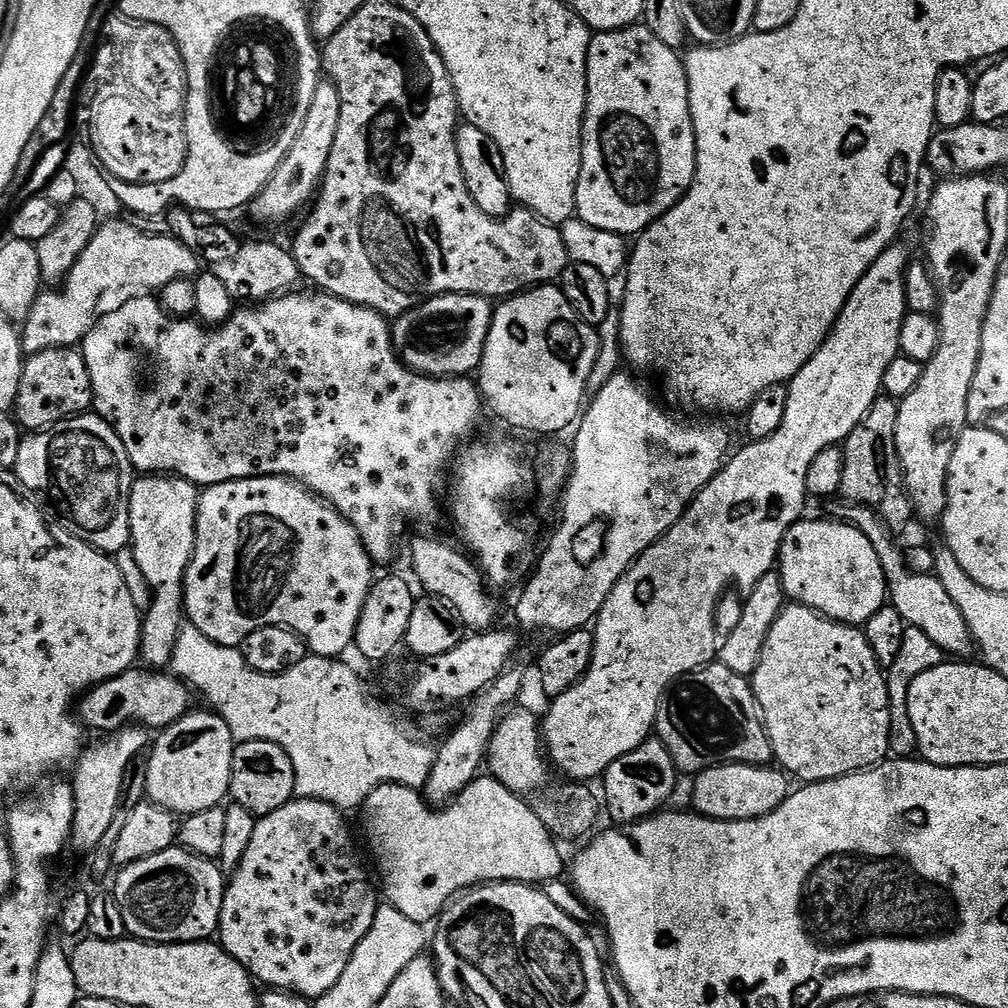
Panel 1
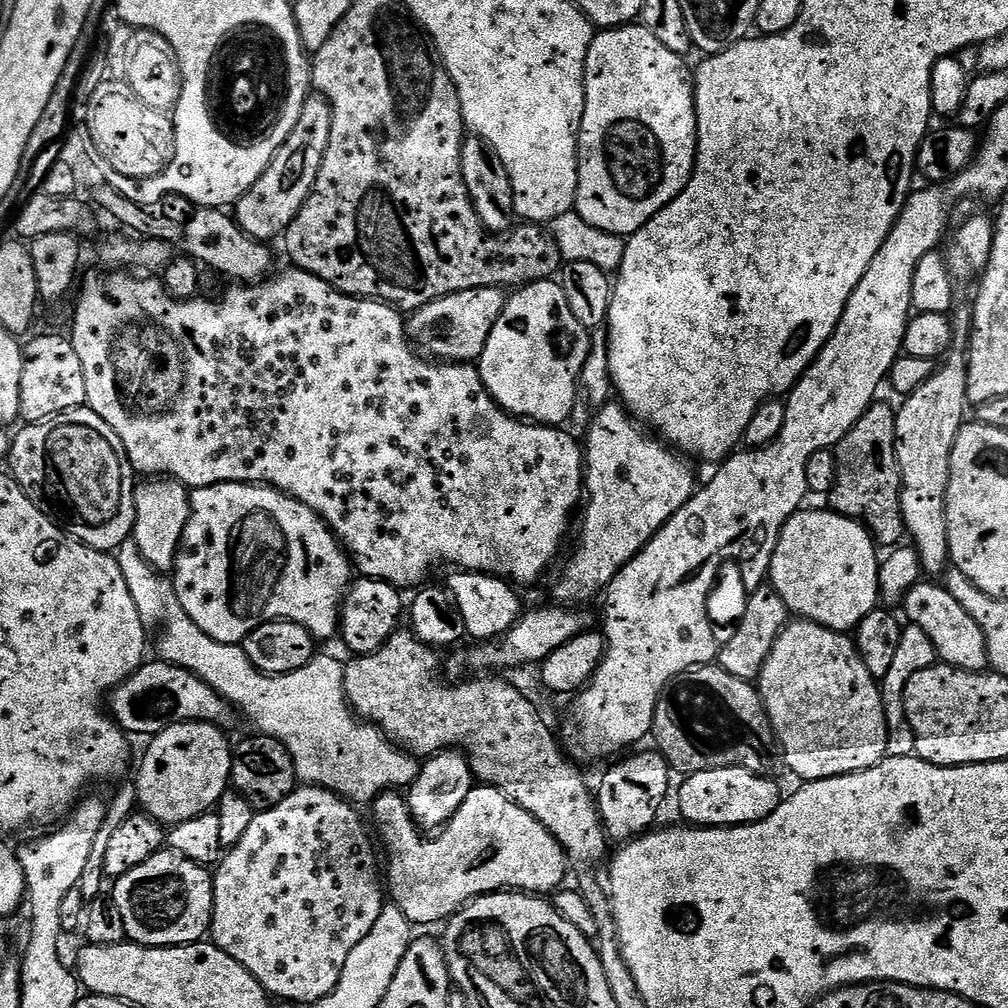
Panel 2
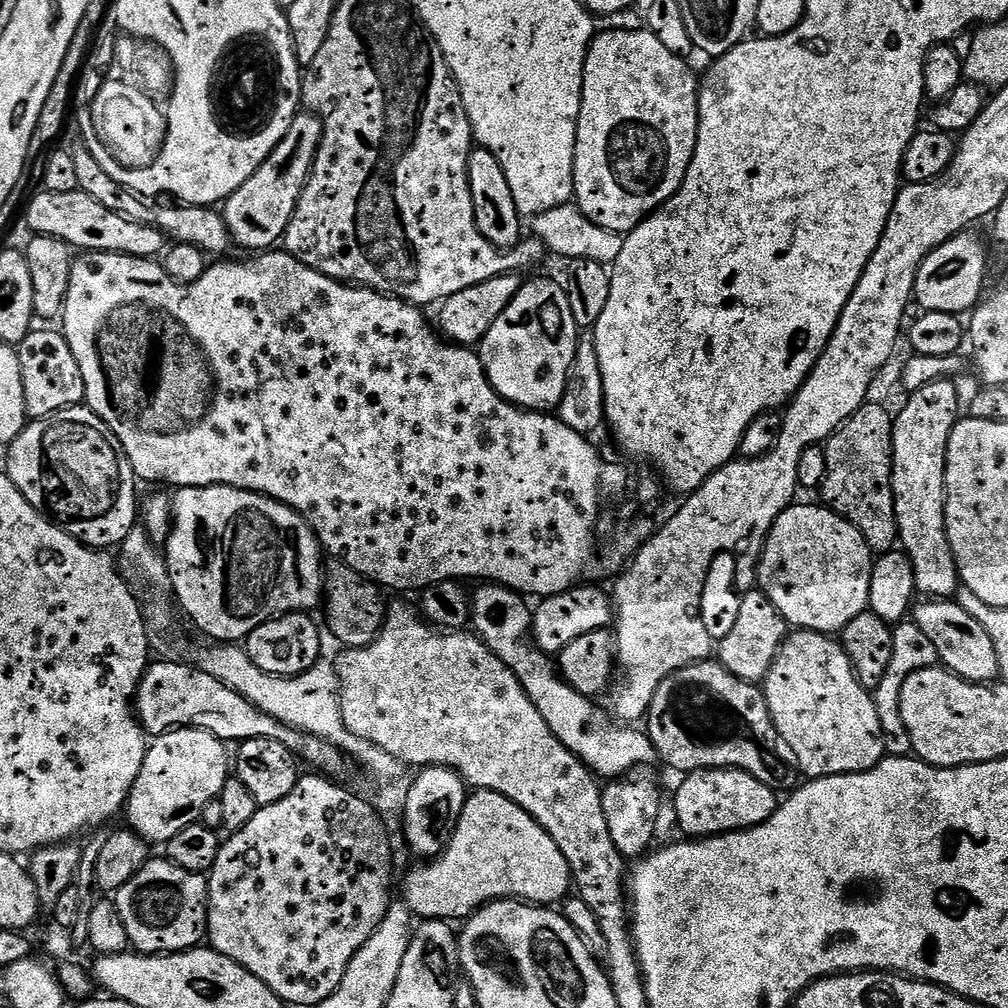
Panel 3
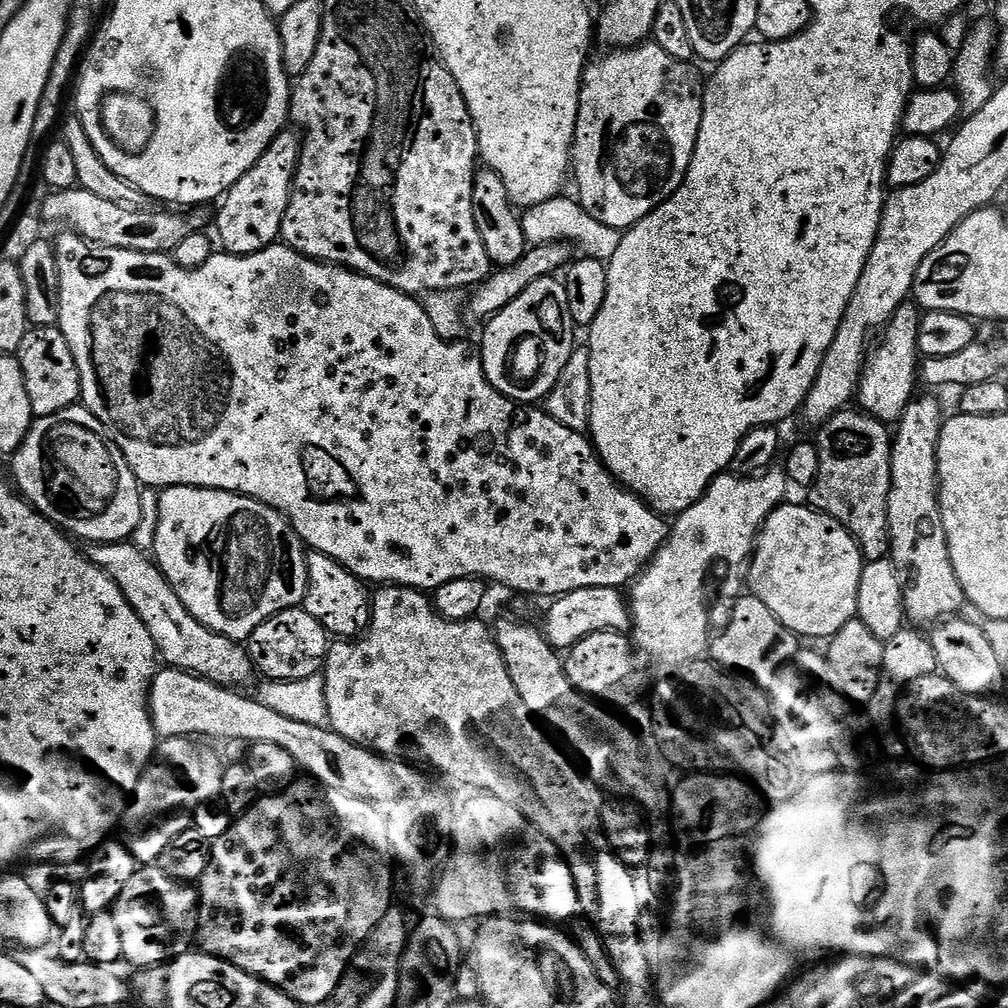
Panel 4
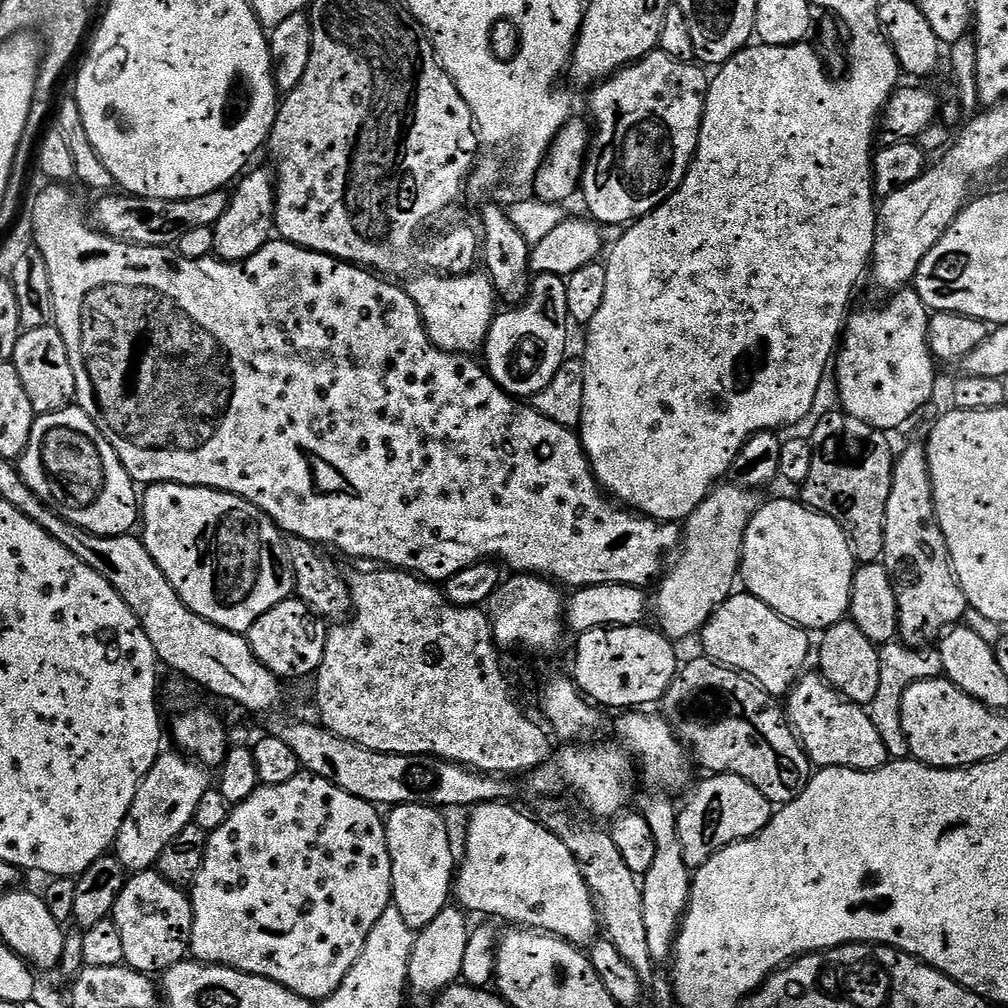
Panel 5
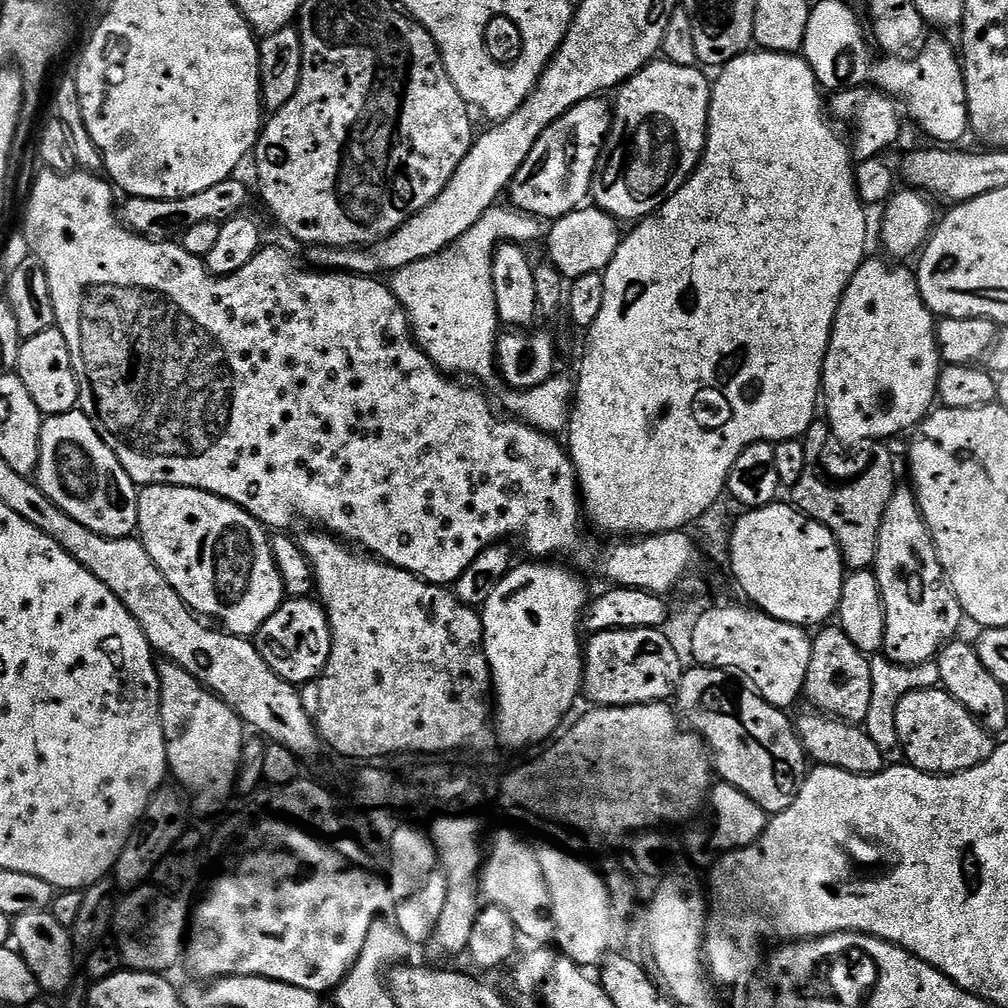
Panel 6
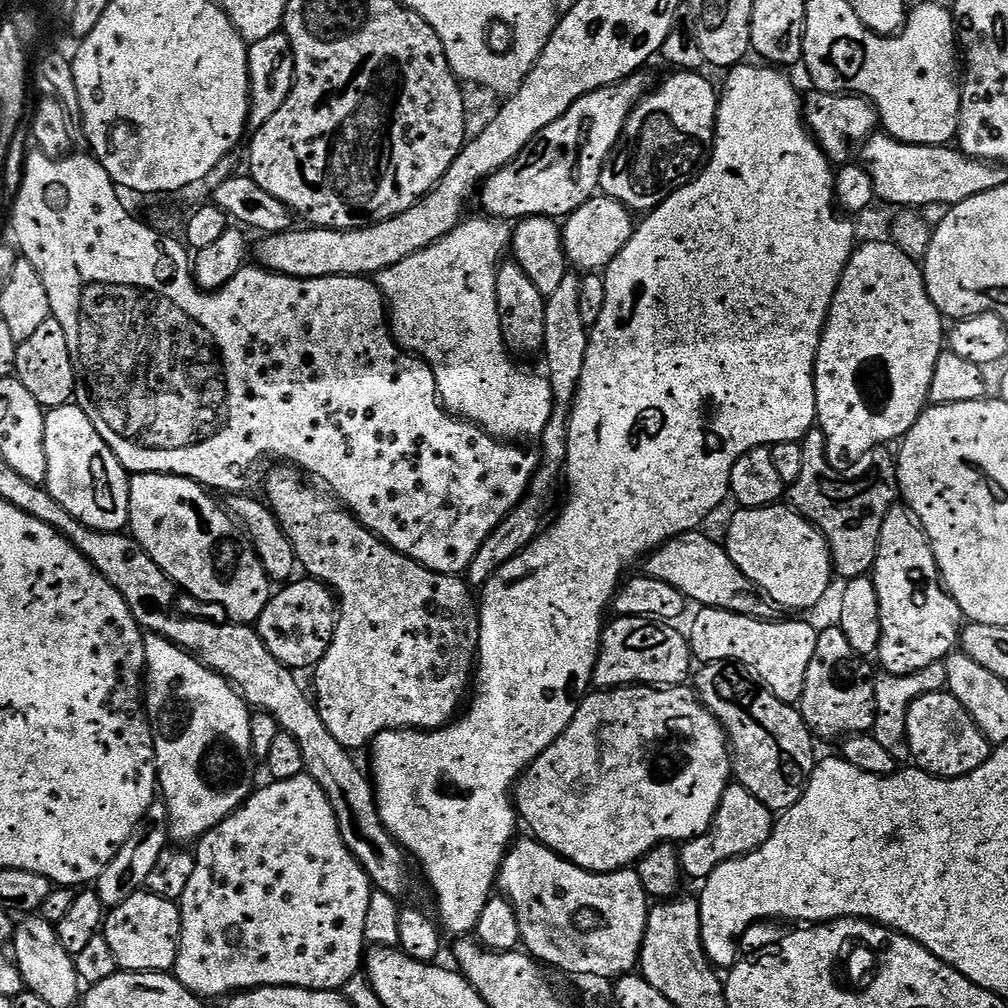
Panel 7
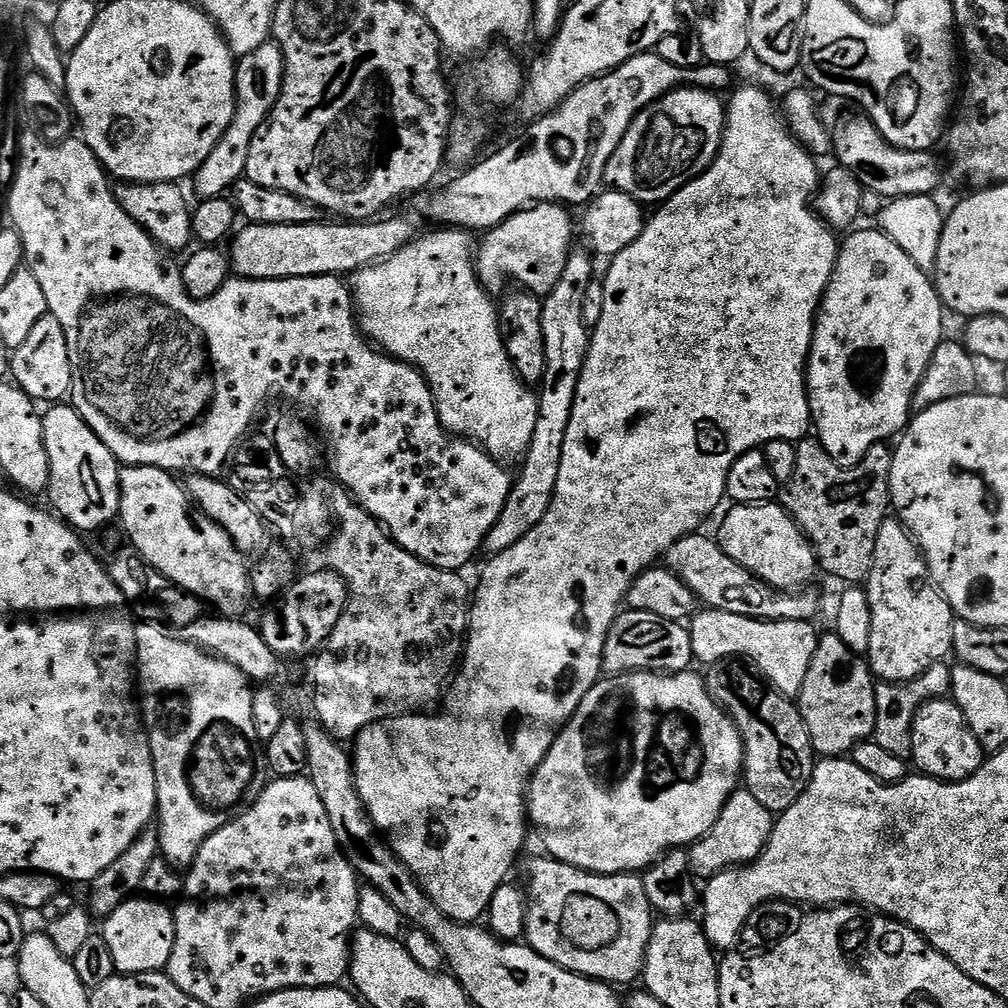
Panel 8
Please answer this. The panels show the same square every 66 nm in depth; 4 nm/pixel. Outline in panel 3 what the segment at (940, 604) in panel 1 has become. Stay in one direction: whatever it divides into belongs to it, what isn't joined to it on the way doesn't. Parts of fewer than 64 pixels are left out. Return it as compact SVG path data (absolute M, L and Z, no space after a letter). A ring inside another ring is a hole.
M924 598L919 602L920 605L917 603L911 609L910 619L913 624L922 626L923 632L930 637L930 642L934 642L934 650L938 650L939 663L943 667L953 672L955 676L969 680L971 684L987 684L999 677L1000 667L998 666L998 654L994 654L994 642L990 642L990 634L982 630L982 622L978 622L978 618L966 614L966 610L962 610L960 603L952 598Z

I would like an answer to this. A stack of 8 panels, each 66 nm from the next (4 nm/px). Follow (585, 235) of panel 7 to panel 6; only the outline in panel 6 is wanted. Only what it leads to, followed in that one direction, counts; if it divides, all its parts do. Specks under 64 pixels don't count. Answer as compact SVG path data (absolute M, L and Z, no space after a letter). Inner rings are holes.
M581 206L560 220L551 221L549 228L552 229L546 232L551 267L557 268L568 282L582 278L582 274L603 273L620 245L622 231L619 227L616 217L595 206Z

